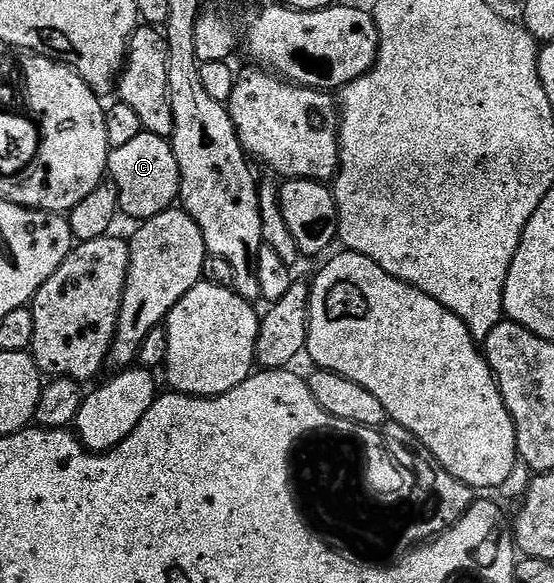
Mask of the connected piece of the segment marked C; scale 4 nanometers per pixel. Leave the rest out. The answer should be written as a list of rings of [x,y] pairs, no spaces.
[[[143,131],[131,143],[113,149],[109,154],[108,176],[115,183],[119,191],[119,203],[121,213],[124,216],[134,217],[134,222],[149,221],[155,215],[159,215],[165,209],[174,208],[175,202],[181,195],[181,172],[179,163],[175,159],[175,151],[172,144],[162,134]]]

